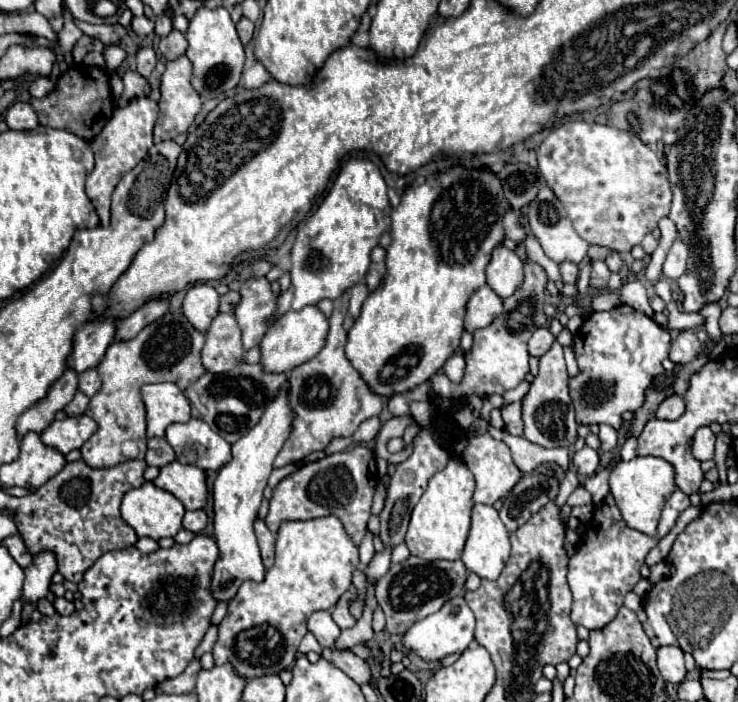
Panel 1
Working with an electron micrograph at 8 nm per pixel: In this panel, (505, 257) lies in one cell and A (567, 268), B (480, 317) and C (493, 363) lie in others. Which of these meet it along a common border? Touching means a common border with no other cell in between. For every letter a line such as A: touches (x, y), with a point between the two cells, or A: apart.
A: apart
B: touches (494, 291)
C: touches (520, 283)

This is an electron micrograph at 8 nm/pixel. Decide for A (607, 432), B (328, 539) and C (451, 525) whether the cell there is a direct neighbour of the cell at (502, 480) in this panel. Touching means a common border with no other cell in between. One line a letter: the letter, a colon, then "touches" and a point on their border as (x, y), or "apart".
A: apart
B: apart
C: touches (473, 475)

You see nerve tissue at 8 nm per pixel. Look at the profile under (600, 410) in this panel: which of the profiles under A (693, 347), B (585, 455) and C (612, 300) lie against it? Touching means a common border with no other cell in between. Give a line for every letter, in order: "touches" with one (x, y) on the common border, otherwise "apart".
A: touches (670, 348)
B: apart
C: touches (608, 310)

